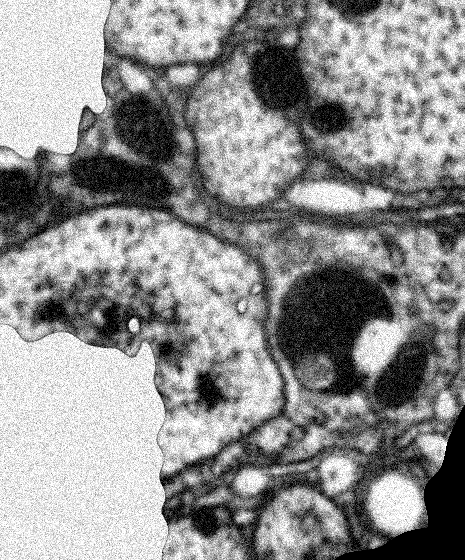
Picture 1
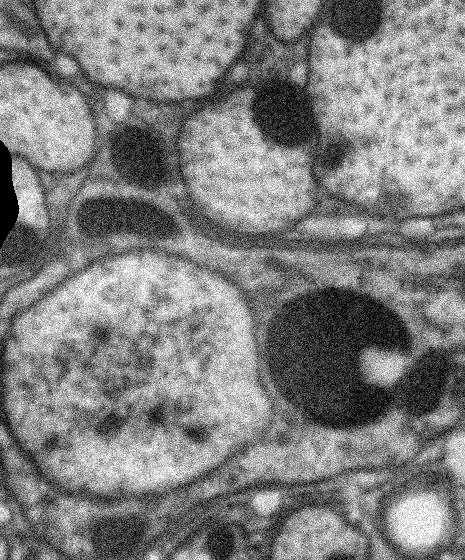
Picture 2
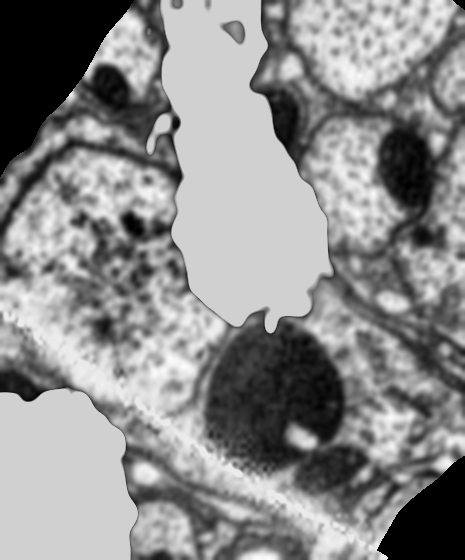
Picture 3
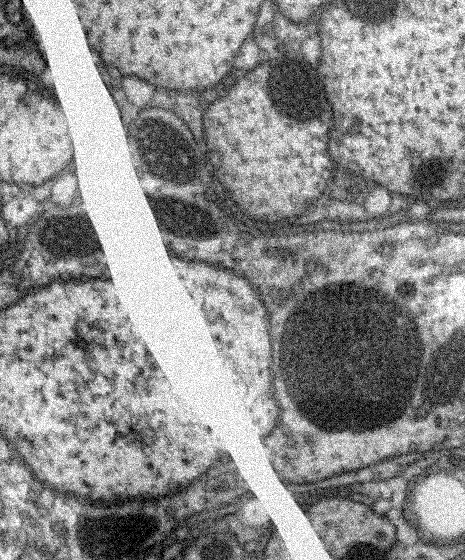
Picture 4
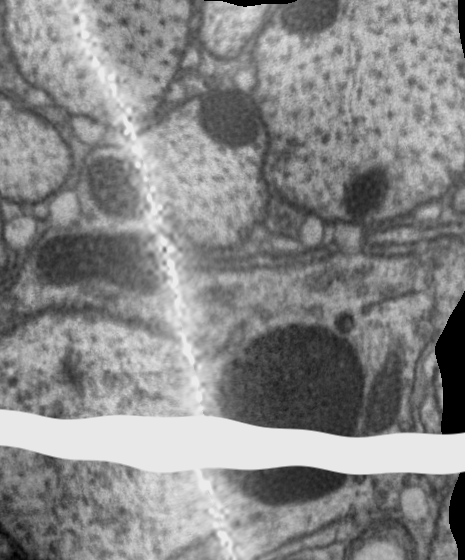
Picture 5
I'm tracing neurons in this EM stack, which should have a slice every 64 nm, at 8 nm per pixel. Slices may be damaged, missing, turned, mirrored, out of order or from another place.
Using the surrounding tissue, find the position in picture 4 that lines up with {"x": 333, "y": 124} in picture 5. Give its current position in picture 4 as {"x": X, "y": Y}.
{"x": 397, "y": 110}

